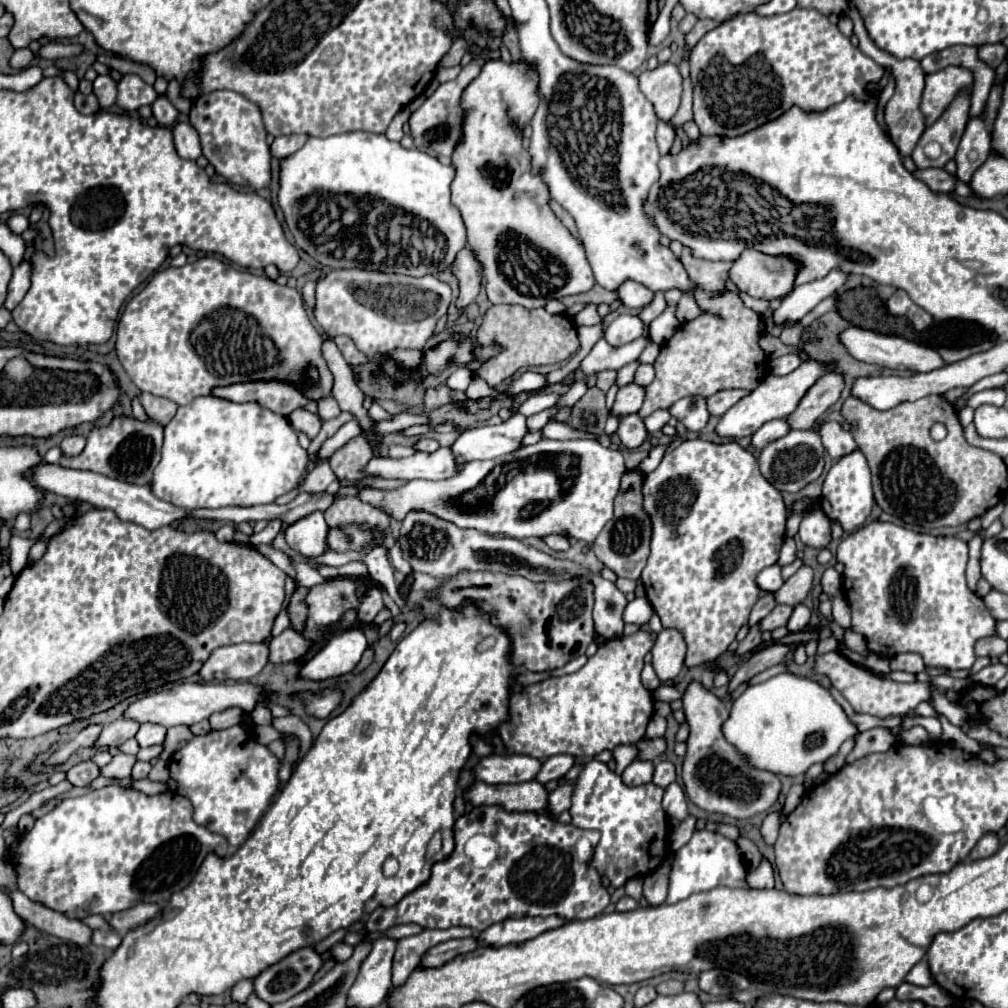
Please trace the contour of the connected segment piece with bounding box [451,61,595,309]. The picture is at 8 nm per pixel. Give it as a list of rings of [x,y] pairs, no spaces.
[[[487,61],[481,69],[481,75],[465,89],[461,105],[465,107],[465,123],[463,141],[453,155],[457,175],[451,185],[451,199],[463,215],[469,249],[483,269],[489,301],[493,305],[505,303],[537,309],[545,307],[549,299],[561,299],[565,295],[589,291],[595,285],[595,277],[585,257],[585,249],[581,241],[573,237],[549,209],[549,191],[545,191],[545,183],[541,183],[537,175],[531,175],[529,153],[523,149],[521,141],[523,137],[511,127],[511,119],[517,119],[521,127],[527,125],[533,117],[533,111],[537,109],[537,79],[533,79],[533,67],[529,67],[525,61],[511,65],[505,61]]]

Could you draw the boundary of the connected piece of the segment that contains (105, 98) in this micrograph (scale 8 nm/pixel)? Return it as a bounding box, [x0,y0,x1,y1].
[93,75,117,109]

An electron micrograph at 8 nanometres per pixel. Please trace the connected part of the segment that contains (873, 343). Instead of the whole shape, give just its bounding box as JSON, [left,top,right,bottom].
[841,327,947,373]

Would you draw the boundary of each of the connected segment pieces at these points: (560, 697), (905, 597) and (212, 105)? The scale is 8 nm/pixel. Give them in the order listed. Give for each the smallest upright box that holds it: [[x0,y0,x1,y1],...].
[[499,631,653,759],[837,521,995,671],[189,91,271,189]]

